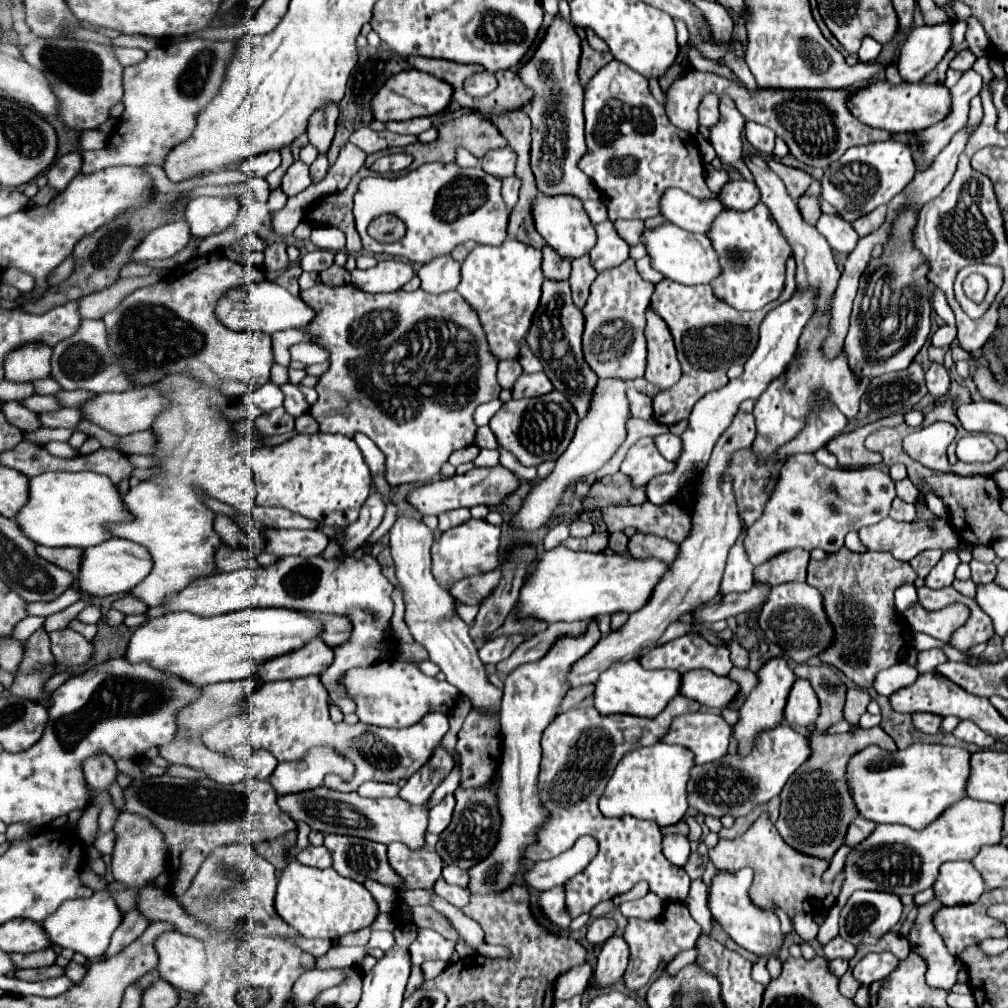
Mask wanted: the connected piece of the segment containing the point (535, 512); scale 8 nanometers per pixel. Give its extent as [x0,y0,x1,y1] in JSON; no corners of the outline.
[514,379,630,531]

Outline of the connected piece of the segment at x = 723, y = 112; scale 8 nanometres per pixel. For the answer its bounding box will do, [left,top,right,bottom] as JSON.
[710,97,753,181]

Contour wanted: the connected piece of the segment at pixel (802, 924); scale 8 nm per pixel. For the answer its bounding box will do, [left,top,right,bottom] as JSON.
[794,913,818,941]

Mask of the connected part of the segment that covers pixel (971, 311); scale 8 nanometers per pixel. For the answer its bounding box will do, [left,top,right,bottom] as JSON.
[956,275,986,319]

